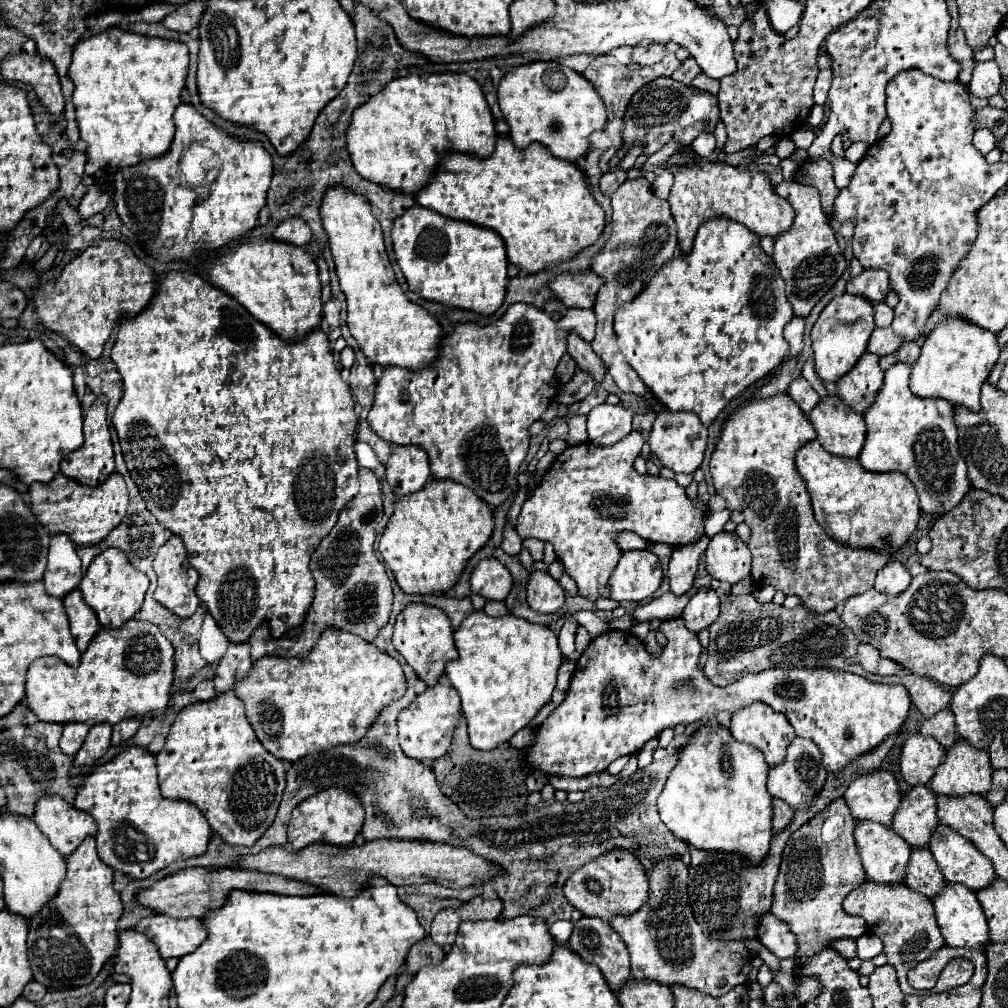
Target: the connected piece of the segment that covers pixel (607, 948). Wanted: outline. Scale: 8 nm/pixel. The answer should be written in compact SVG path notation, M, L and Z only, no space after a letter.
M581 916L579 920L573 922L573 934L569 938L569 946L585 960L591 962L595 966L599 966L599 970L603 972L607 984L611 986L613 992L617 992L629 978L631 978L631 970L629 970L629 952L627 946L623 944L621 936L601 918L593 918L593 916Z

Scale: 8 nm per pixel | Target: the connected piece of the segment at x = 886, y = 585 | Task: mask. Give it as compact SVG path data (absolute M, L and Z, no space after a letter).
M897 560L887 562L881 570L877 570L875 576L875 588L885 594L899 594L909 586L909 582L911 582L911 574Z

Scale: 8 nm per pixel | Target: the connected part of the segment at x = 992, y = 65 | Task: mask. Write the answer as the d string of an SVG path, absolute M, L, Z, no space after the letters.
M995 60L977 62L973 70L973 78L969 82L969 92L979 98L991 98L999 92L1001 80L1003 78L999 74L999 66Z

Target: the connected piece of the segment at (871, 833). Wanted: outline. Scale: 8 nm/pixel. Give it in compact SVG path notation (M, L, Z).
M857 822L855 844L869 880L883 884L903 882L911 848L893 832L893 828L885 828L885 824Z

